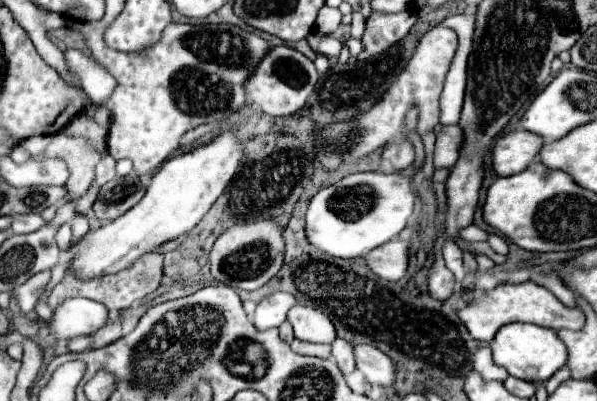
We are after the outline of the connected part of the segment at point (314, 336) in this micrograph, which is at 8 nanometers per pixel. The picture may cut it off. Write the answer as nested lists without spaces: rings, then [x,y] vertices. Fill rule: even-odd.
[[[295,304],[289,314],[287,320],[293,324],[295,330],[295,338],[305,340],[305,342],[333,342],[335,340],[335,328],[331,324],[331,320],[317,308],[307,306],[307,304]]]

